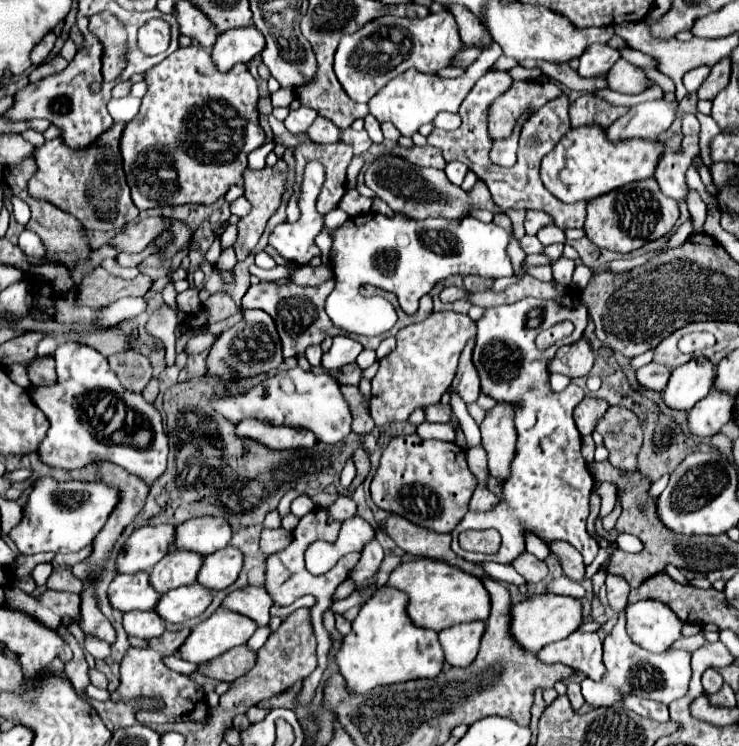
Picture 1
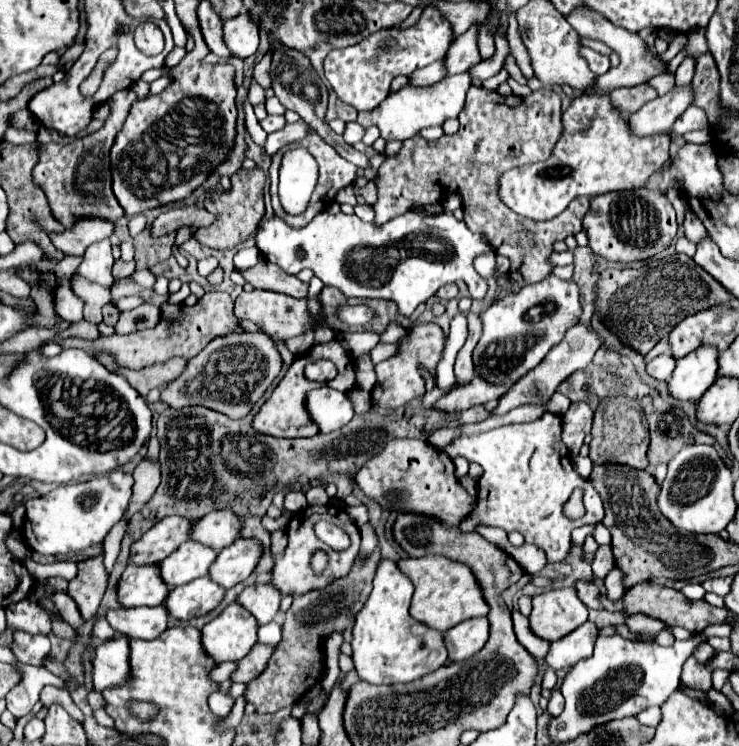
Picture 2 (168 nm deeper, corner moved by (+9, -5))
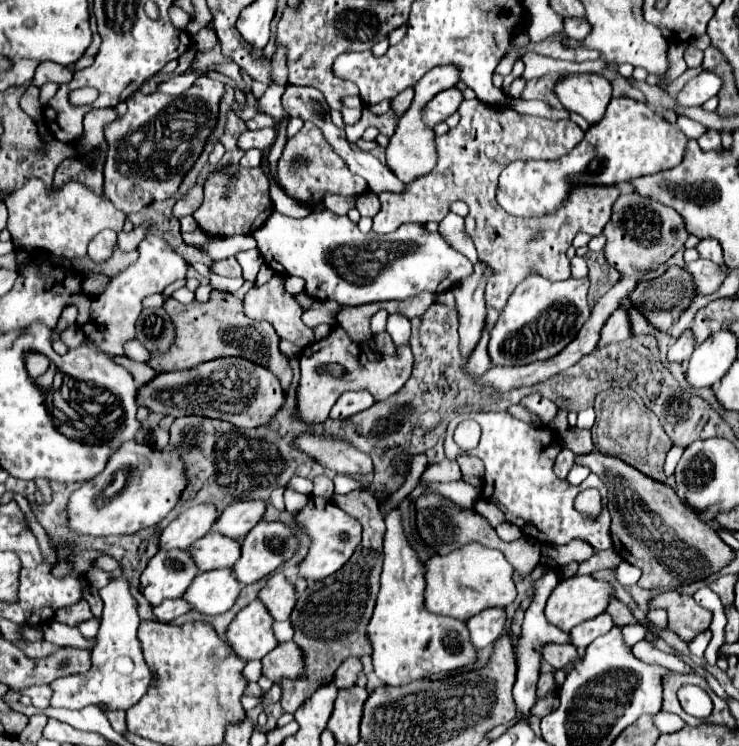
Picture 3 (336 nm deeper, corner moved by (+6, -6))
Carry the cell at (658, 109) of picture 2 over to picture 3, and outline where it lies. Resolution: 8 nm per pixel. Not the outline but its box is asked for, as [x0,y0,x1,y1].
[677,71,723,107]

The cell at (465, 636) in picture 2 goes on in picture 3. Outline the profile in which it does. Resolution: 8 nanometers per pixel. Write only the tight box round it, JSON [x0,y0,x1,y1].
[467,609,507,649]

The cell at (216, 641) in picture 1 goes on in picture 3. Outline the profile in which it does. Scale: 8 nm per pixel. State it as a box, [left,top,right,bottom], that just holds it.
[227,599,279,661]

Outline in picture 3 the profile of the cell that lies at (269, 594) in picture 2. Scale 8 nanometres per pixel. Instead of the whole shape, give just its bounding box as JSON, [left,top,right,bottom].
[259,571,297,621]

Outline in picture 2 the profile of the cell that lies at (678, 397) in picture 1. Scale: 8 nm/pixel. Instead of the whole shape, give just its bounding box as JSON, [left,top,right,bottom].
[666,348,718,402]

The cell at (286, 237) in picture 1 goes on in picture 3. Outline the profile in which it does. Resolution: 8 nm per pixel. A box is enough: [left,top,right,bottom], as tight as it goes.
[257,209,473,305]

